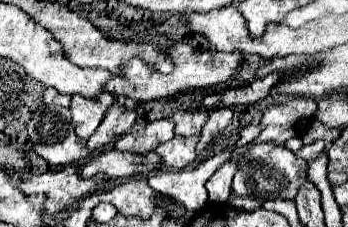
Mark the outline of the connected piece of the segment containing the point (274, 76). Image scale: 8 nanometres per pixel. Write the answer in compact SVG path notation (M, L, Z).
M270 73L270 77L262 77L258 81L252 81L250 85L244 87L232 87L228 91L224 91L224 97L220 99L220 103L216 107L232 107L232 105L250 105L256 103L260 99L264 99L270 89L274 85L278 85L278 81L282 81L282 77L278 77L278 73Z

